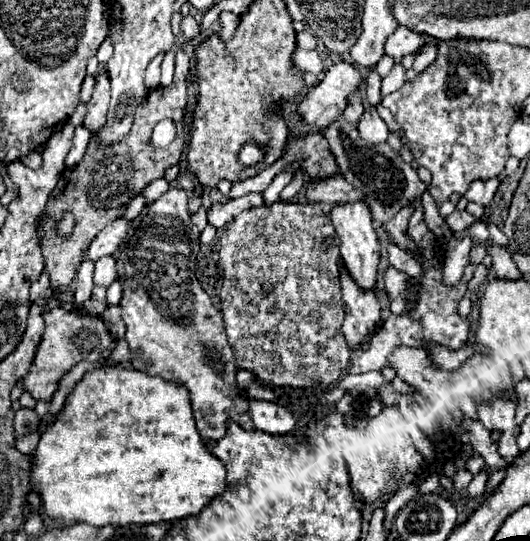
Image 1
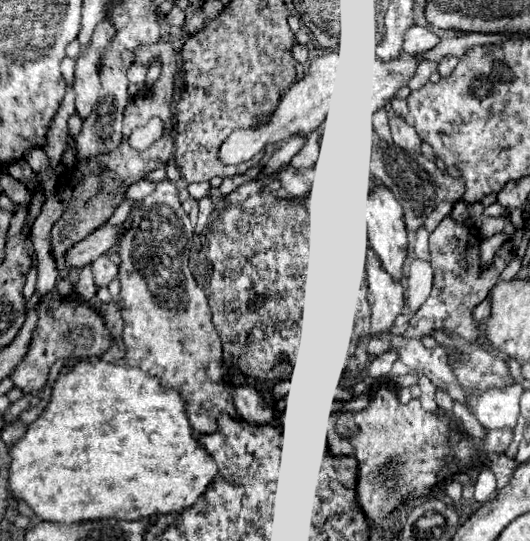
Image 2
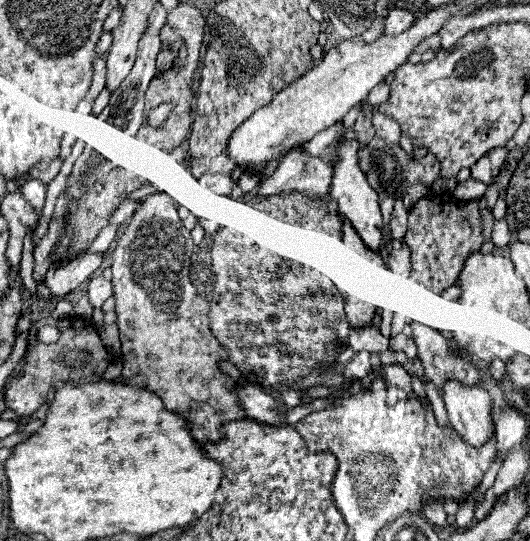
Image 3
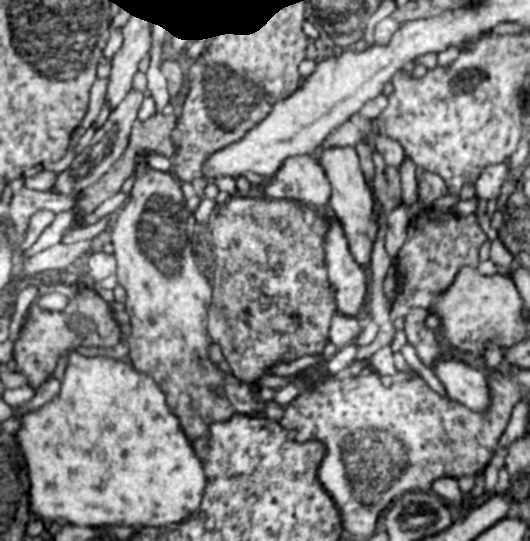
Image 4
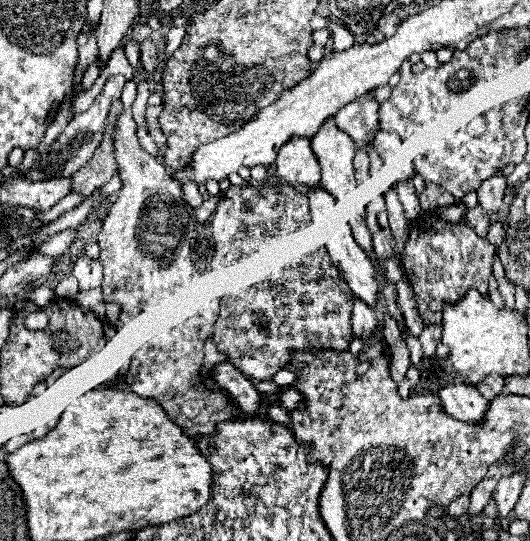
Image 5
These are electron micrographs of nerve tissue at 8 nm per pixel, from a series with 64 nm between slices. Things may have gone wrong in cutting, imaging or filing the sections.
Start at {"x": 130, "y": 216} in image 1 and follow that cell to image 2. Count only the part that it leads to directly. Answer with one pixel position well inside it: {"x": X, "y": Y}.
{"x": 120, "y": 214}

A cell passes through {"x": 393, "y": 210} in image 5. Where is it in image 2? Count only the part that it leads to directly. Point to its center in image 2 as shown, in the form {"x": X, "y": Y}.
{"x": 421, "y": 247}

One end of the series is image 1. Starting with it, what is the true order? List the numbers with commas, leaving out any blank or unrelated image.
1, 2, 3, 4, 5

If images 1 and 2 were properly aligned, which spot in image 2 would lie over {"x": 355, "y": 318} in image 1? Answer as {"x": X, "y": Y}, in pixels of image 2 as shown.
{"x": 384, "y": 317}

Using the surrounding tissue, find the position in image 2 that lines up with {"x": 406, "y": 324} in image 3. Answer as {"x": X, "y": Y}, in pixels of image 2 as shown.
{"x": 428, "y": 321}

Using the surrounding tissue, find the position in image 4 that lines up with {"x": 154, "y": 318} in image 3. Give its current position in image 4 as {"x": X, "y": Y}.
{"x": 161, "y": 299}

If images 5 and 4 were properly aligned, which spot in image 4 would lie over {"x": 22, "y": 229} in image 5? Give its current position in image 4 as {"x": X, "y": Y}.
{"x": 37, "y": 231}

